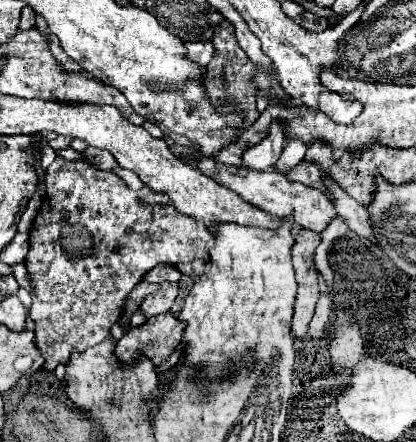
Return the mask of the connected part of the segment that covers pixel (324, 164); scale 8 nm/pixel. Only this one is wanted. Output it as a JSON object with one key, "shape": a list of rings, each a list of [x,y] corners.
{"shape":[[[316,141],[316,143],[306,151],[306,157],[304,157],[304,159],[318,163],[322,169],[328,169],[330,165],[334,165],[332,149],[330,149],[326,143],[320,143],[320,141]]]}

